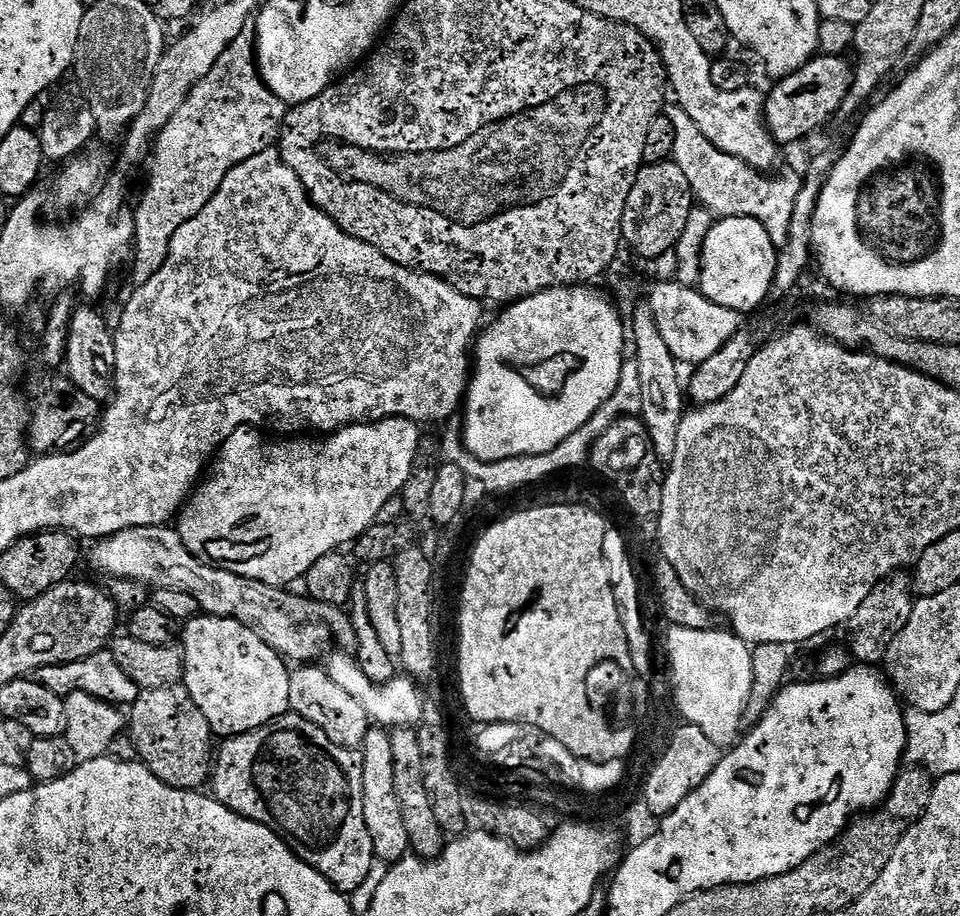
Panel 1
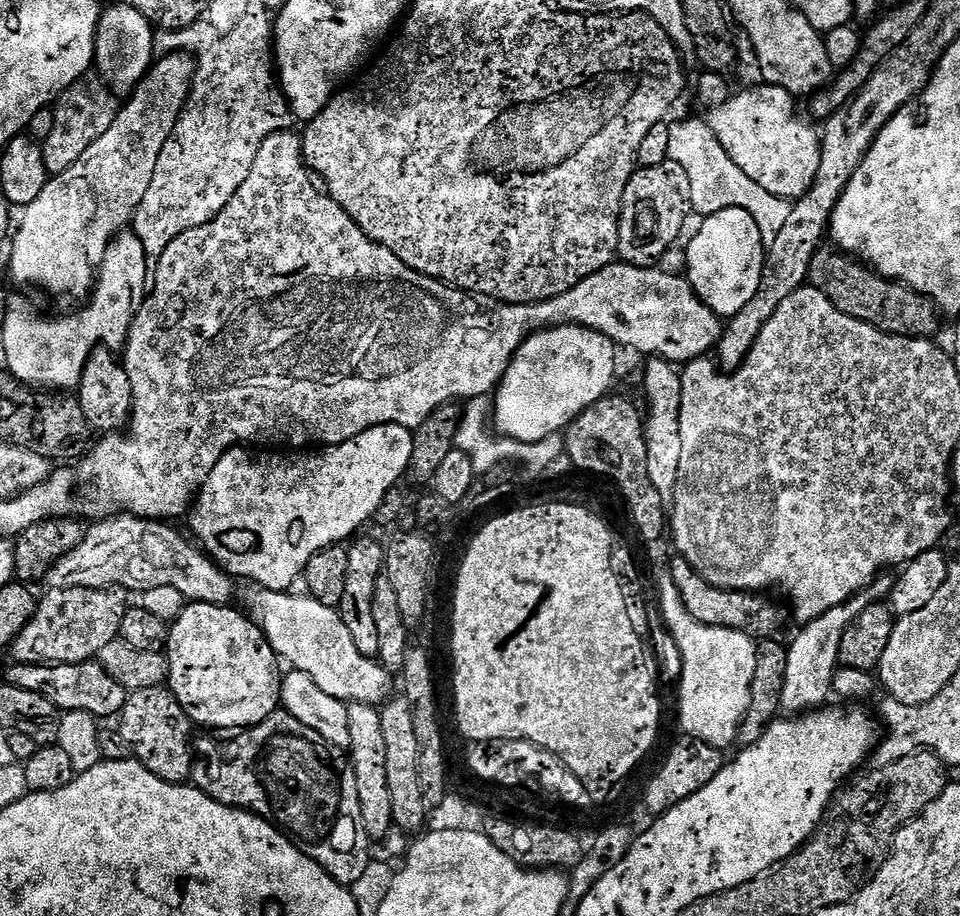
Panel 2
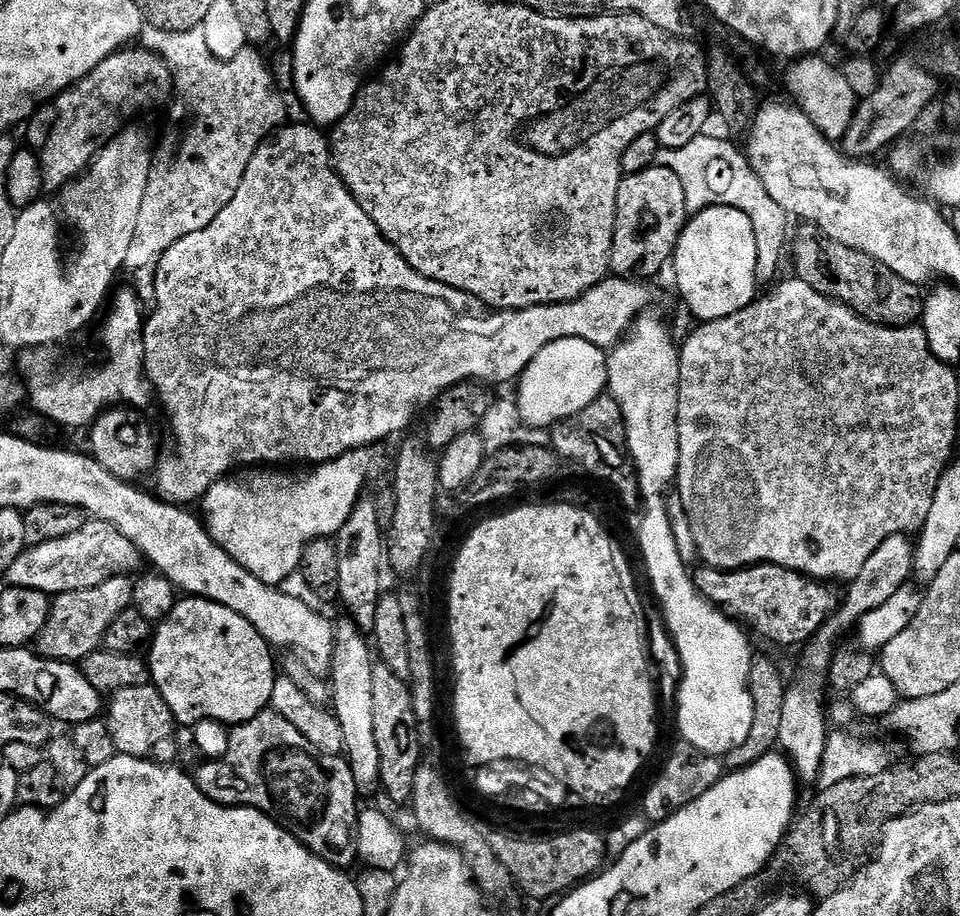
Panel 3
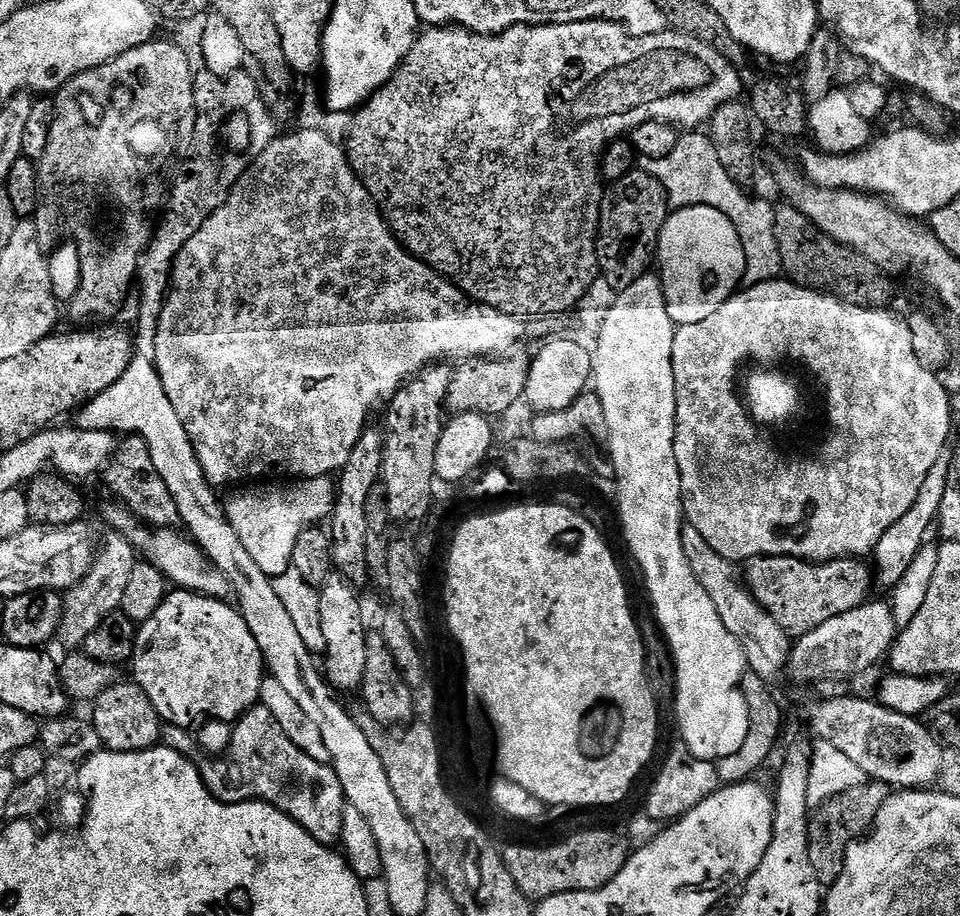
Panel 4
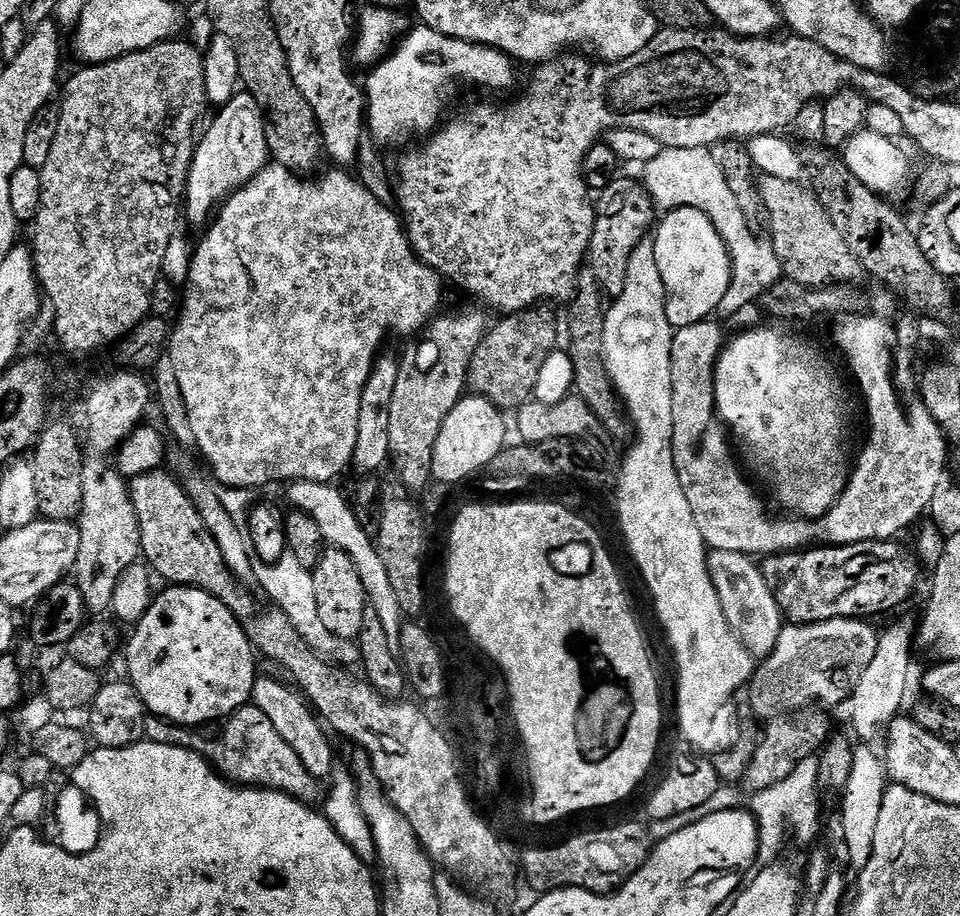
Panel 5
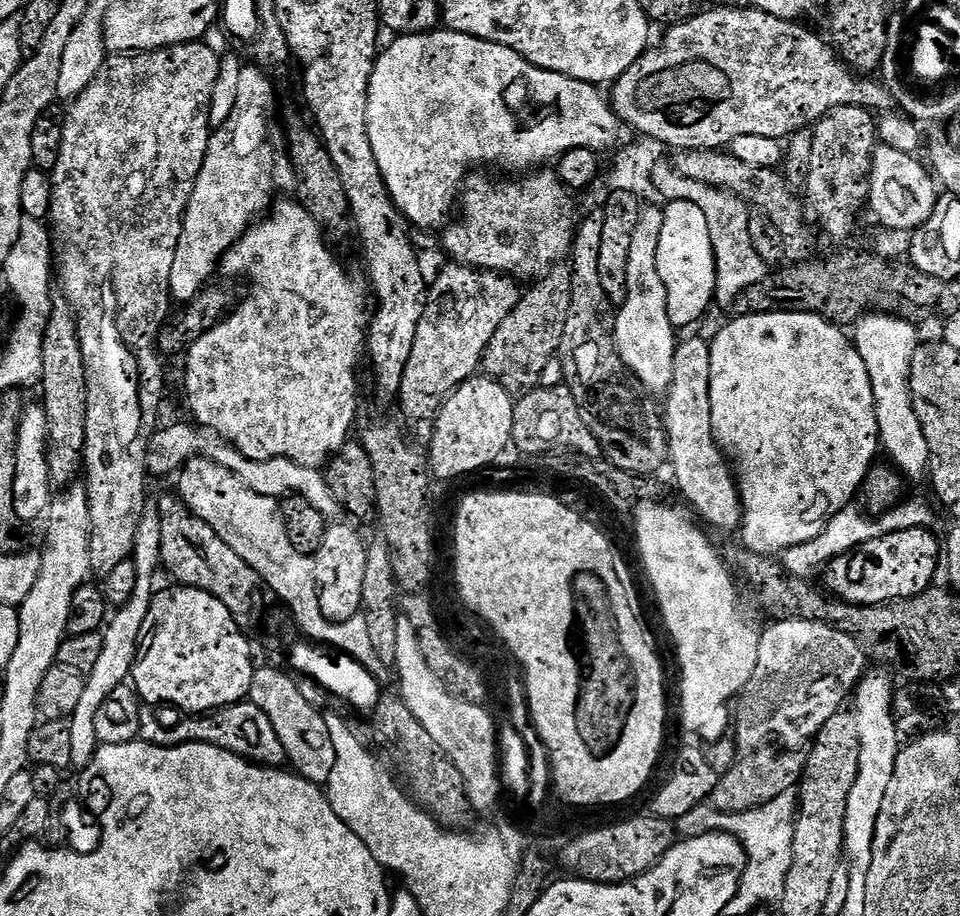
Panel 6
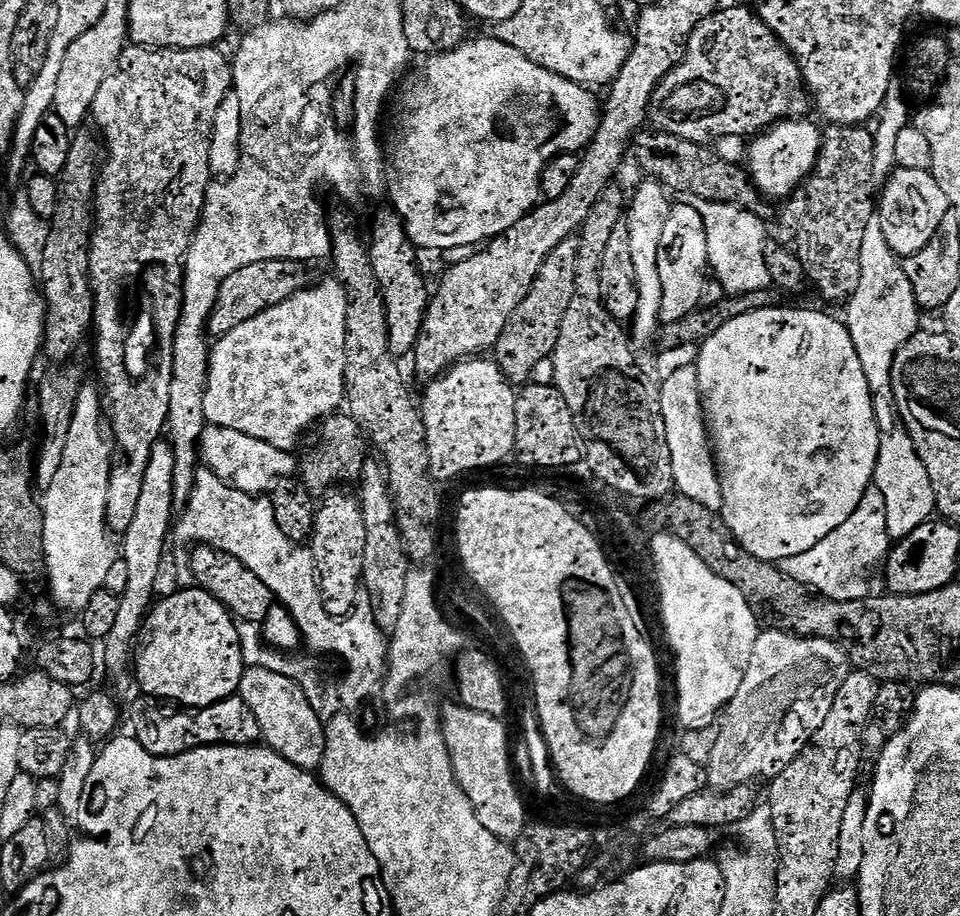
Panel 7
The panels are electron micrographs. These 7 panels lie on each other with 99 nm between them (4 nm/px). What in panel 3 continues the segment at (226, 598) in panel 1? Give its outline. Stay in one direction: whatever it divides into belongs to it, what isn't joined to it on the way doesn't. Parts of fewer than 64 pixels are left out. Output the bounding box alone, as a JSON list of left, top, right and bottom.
[6,519,142,594]

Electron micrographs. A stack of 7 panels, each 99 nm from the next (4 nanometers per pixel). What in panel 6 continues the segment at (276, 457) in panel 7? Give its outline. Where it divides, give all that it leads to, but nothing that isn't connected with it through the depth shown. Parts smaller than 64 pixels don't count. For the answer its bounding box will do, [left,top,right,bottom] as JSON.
[147,424,333,506]

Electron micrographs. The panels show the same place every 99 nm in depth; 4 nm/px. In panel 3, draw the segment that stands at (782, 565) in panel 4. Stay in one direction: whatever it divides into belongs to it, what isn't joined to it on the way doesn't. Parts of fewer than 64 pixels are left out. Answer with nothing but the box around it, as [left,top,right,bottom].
[694,564,838,648]

